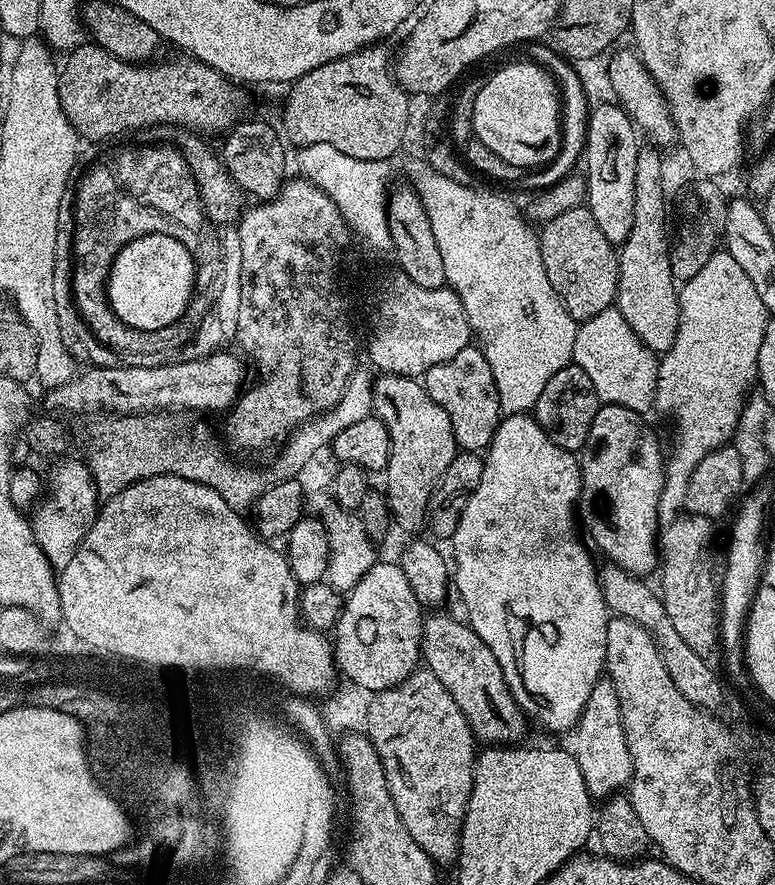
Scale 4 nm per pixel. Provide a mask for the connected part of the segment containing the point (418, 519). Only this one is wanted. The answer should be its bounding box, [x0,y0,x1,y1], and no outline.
[372,374,458,534]

